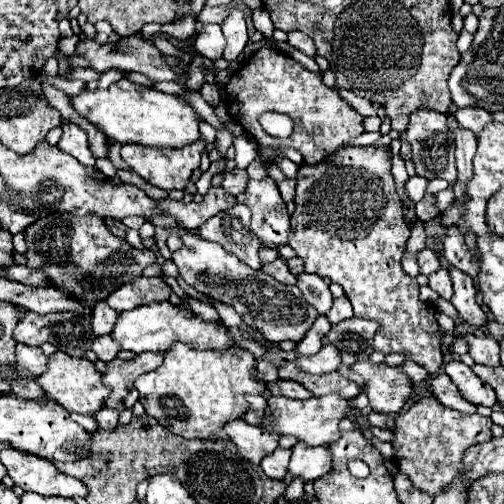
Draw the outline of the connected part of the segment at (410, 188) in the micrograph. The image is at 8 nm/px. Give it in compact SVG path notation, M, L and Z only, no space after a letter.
M413 176L408 179L405 184L405 190L409 198L414 204L419 202L424 194L427 187L428 180L420 176Z

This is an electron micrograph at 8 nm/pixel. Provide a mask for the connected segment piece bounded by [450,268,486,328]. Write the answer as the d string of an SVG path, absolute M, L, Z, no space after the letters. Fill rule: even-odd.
M450 268L450 276L454 282L454 296L452 296L452 304L458 310L458 314L462 316L464 322L480 328L486 324L486 314L484 310L476 304L474 296L476 296L476 288L470 276L466 276L464 272L460 272L458 268Z

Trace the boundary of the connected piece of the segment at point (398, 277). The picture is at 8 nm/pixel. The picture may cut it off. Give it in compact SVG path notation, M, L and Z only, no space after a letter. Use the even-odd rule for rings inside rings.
M370 144L370 146L344 146L340 150L336 150L332 156L328 156L328 160L324 160L324 164L318 164L318 166L302 166L298 170L298 188L296 188L296 210L290 218L290 240L288 244L292 246L292 250L296 252L298 258L304 260L304 272L308 274L318 274L322 278L330 278L332 282L338 282L342 288L344 288L344 294L346 298L350 300L352 308L354 308L354 316L356 318L370 318L370 320L376 320L380 322L380 328L374 336L374 350L380 350L384 354L392 354L392 352L404 352L408 354L410 360L418 362L420 366L424 366L430 374L436 374L436 370L442 366L442 340L438 338L438 332L442 330L436 322L436 314L438 314L438 308L436 304L426 304L420 300L420 292L418 292L418 282L414 278L410 278L408 274L404 274L402 270L402 254L406 250L406 240L410 238L410 228L408 224L404 224L404 218L400 216L400 200L398 200L398 194L394 190L394 182L392 182L392 174L390 174L390 166L392 166L392 158L390 158L390 152L386 146L378 146L378 144Z

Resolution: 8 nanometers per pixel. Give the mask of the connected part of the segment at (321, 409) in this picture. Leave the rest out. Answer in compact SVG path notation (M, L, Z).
M326 394L320 398L308 398L308 400L290 400L290 398L276 398L270 396L268 400L268 412L264 416L262 428L278 432L278 434L294 434L302 442L310 446L322 446L332 444L340 438L340 422L348 418L348 414L356 408L354 398L346 400L340 394Z

